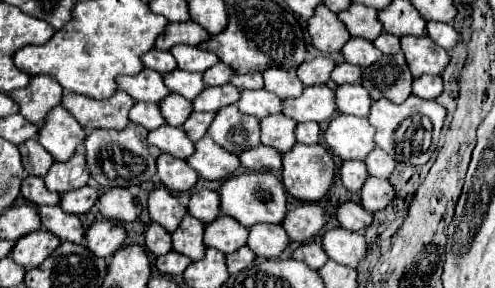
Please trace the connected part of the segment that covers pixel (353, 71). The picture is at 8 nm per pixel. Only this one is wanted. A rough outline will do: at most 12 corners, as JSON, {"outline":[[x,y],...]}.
{"outline":[[338,63],[330,73],[336,85],[356,83],[362,67]]}

